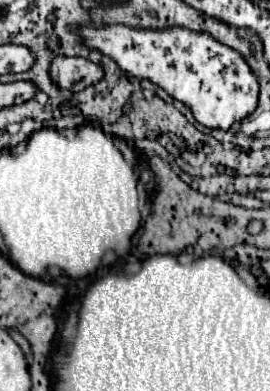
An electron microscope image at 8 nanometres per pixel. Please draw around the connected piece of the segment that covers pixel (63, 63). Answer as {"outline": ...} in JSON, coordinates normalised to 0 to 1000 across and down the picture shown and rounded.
{"outline":[[[207,146],[185,192],[222,228],[281,233],[281,217],[326,223],[385,197],[385,176],[311,146]]]}

